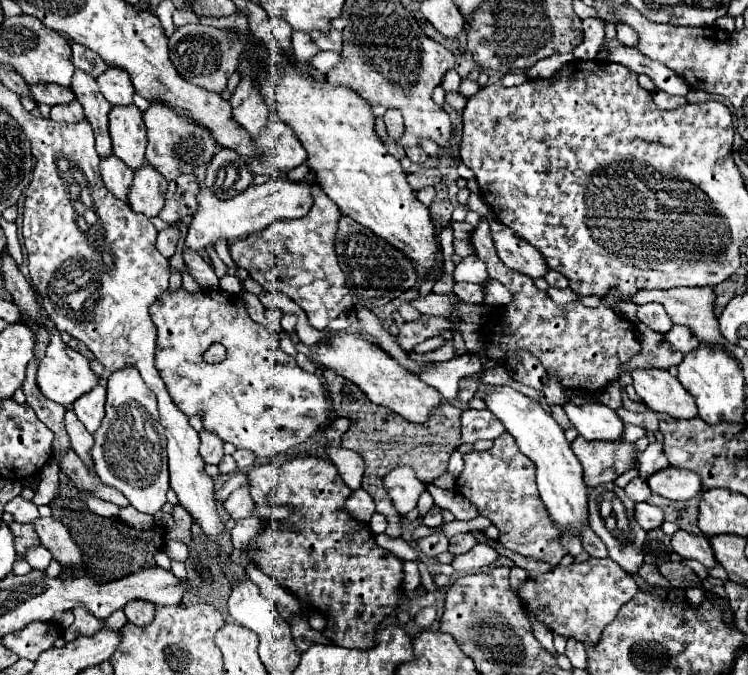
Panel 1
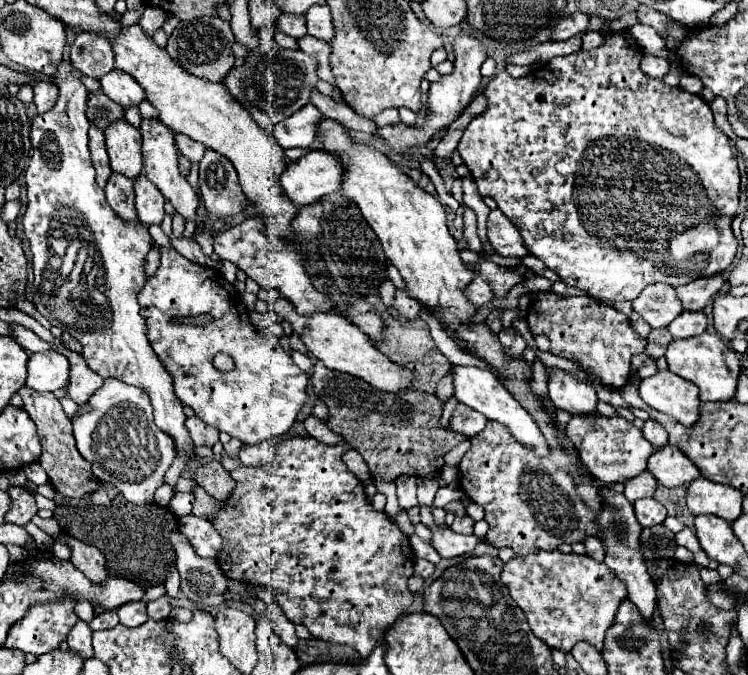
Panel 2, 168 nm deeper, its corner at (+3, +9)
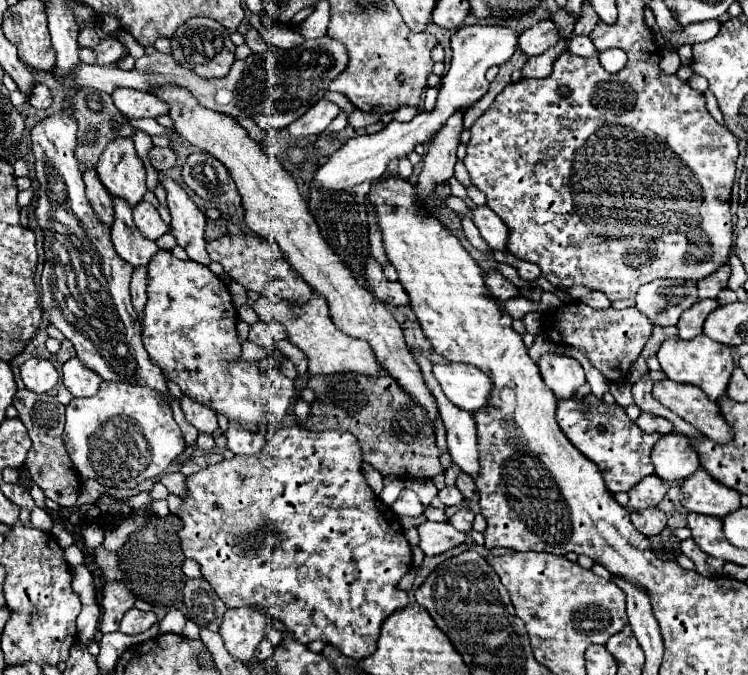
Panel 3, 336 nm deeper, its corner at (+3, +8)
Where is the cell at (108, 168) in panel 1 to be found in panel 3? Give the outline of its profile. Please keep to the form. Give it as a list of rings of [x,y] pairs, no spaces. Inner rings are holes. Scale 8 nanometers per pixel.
[[[115,199],[113,205],[115,205],[115,223],[111,227],[111,241],[117,255],[135,269],[147,265],[151,257],[159,251],[159,247],[155,245],[155,241],[147,241],[143,239],[143,235],[139,235],[139,229],[133,223],[131,207],[127,207],[123,199]]]

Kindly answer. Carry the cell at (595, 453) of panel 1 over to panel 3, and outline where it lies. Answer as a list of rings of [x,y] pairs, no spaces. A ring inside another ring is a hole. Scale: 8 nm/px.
[[[589,393],[583,399],[559,399],[557,401],[557,423],[565,437],[589,457],[603,473],[605,485],[611,493],[631,491],[641,479],[655,473],[651,463],[651,449],[661,437],[659,433],[643,433],[619,405],[607,405],[603,399],[597,399]]]

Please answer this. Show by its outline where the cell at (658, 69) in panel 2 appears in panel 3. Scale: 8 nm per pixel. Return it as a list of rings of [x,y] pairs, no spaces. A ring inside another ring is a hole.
[[[663,51],[663,59],[661,59],[661,69],[665,73],[677,73],[677,69],[681,67],[681,61],[679,61],[679,55],[677,51]]]

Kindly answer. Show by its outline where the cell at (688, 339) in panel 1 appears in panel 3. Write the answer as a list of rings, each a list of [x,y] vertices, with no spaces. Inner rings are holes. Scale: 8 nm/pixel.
[[[701,299],[699,303],[695,303],[691,309],[687,309],[679,323],[677,323],[677,329],[679,329],[679,337],[681,339],[693,339],[697,335],[703,333],[703,323],[707,319],[707,315],[711,311],[717,309],[717,301],[715,299]]]

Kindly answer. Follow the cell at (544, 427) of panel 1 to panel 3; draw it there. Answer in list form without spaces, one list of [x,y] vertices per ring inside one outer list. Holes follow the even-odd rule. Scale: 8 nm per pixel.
[[[435,363],[433,375],[445,397],[465,411],[477,411],[487,405],[491,379],[477,367],[463,363]]]

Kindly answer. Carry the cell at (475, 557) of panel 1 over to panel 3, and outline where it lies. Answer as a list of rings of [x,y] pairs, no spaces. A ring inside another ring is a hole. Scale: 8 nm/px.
[[[425,521],[417,527],[419,531],[419,547],[425,555],[439,555],[443,551],[449,551],[465,541],[465,533],[457,531],[449,523],[431,523]]]

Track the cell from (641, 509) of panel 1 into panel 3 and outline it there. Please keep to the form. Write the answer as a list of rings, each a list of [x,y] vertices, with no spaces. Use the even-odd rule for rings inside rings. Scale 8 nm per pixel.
[[[651,507],[645,511],[633,511],[631,513],[631,521],[635,525],[637,531],[641,531],[645,537],[653,537],[659,535],[665,527],[667,527],[667,517],[663,511]]]

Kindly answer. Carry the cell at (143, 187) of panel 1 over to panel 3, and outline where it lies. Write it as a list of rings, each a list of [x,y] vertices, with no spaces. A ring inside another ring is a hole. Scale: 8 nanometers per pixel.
[[[141,201],[141,203],[137,203],[133,207],[133,221],[139,227],[141,235],[145,239],[151,239],[151,241],[159,239],[161,235],[165,235],[169,231],[169,227],[159,217],[157,209],[151,203],[147,203],[147,201]]]

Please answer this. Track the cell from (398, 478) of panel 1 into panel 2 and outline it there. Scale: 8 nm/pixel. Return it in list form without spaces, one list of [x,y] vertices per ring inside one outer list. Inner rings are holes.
[[[399,476],[395,480],[397,484],[397,498],[399,498],[399,506],[409,510],[413,506],[417,506],[417,496],[415,496],[415,478],[413,476]]]

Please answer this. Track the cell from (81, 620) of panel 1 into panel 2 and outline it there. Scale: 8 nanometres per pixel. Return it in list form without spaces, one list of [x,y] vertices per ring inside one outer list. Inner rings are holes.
[[[79,620],[79,622],[71,628],[71,632],[69,632],[69,636],[67,636],[69,648],[75,650],[75,652],[79,652],[83,658],[91,658],[91,656],[93,656],[91,634],[93,634],[93,630],[89,628],[89,624],[83,622],[83,620]]]

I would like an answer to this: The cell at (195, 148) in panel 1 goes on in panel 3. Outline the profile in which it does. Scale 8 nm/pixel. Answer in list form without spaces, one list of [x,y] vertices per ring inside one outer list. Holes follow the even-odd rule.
[[[161,179],[167,193],[167,207],[171,215],[171,233],[179,247],[183,247],[189,259],[209,265],[211,259],[205,251],[203,227],[207,223],[203,211],[191,201],[187,191],[173,179]]]

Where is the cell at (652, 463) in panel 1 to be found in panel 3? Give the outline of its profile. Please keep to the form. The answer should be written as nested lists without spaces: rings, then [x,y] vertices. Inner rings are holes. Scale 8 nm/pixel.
[[[641,413],[639,419],[635,421],[643,431],[647,433],[659,433],[659,435],[667,435],[673,431],[673,423],[663,419],[663,417],[655,417],[651,413]]]

